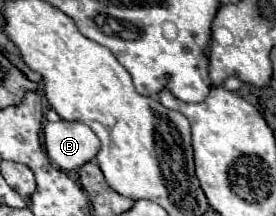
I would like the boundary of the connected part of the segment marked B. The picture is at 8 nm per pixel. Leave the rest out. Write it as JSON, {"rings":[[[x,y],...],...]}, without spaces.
{"rings":[[[57,121],[43,129],[45,149],[51,163],[63,171],[73,171],[93,161],[99,151],[99,137],[83,123]]]}

